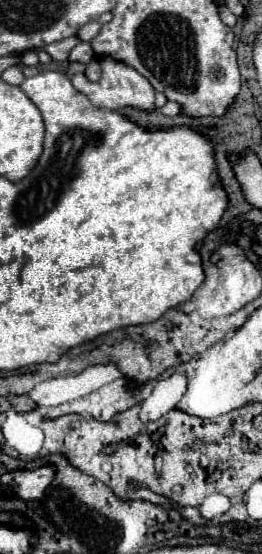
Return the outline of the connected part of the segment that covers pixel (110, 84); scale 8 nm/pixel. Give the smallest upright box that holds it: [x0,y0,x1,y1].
[71,59,155,113]

